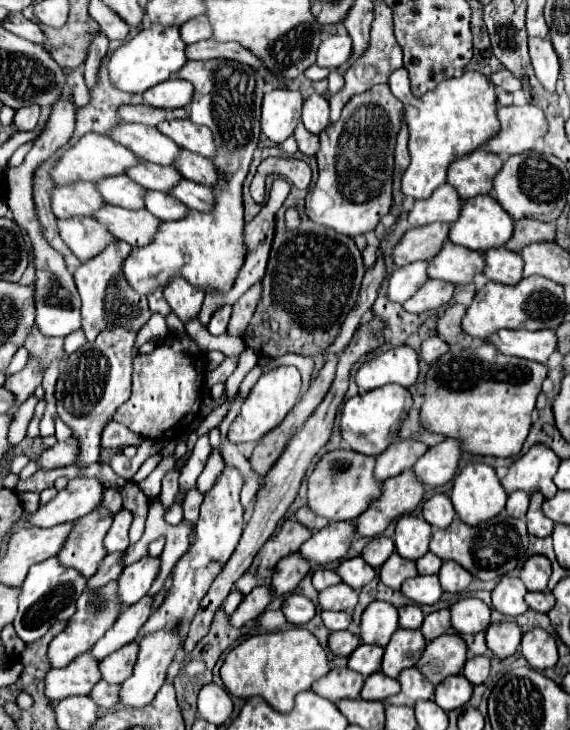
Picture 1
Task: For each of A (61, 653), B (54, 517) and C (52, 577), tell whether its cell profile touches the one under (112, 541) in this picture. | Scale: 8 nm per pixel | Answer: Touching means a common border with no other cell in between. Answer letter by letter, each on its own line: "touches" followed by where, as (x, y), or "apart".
A: apart
B: apart
C: apart

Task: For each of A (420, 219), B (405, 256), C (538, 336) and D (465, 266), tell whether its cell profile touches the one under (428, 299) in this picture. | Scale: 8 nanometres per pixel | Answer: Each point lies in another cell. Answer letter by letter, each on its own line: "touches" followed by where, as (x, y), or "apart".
A: apart
B: apart
C: apart
D: touches (445, 280)

